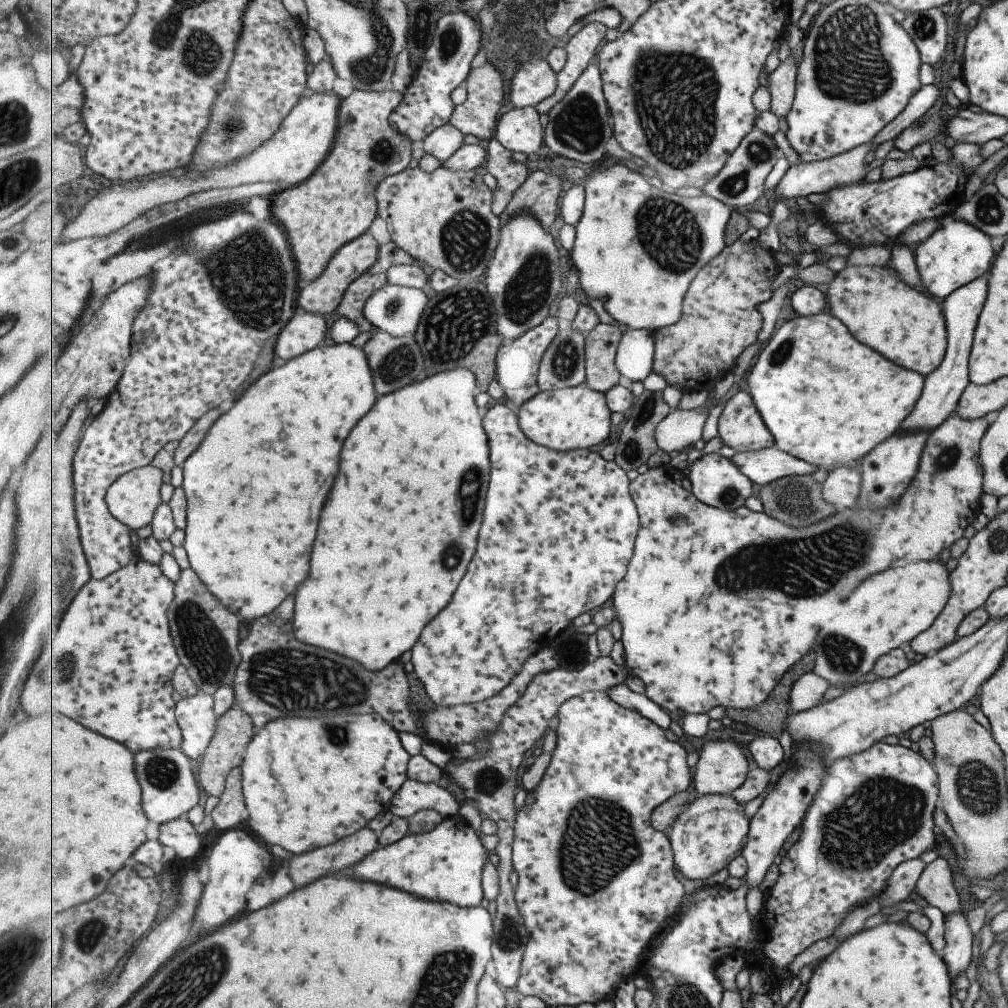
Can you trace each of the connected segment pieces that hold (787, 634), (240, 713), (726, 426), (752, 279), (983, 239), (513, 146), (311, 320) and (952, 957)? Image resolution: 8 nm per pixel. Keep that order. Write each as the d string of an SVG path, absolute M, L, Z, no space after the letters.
M954 414L950 415L940 426L928 432L917 472L915 472L912 482L909 482L906 487L904 494L891 507L869 509L855 506L855 508L839 510L838 514L833 514L803 530L781 524L771 515L764 512L753 512L749 508L742 507L731 511L707 505L698 500L692 491L687 492L683 488L682 471L668 464L651 468L645 474L639 475L632 482L631 492L640 512L640 533L627 575L621 580L616 594L613 596L617 620L622 625L621 641L626 653L625 670L644 683L645 695L649 699L652 699L665 711L675 715L703 715L711 712L715 706L745 710L768 701L772 697L773 690L776 690L780 684L781 678L784 678L784 675L808 653L814 654L814 668L816 667L817 654L813 648L817 646L817 638L821 638L823 624L815 624L815 622L817 622L821 604L827 604L827 606L831 604L831 608L835 608L835 604L837 604L837 608L839 608L839 603L846 601L862 582L872 577L873 574L889 568L905 567L907 564L920 561L938 561L940 552L949 549L956 540L962 537L965 528L970 525L971 518L980 509L979 496L983 491L978 445L987 428L988 423L983 417L966 420L958 418Z
M240 706L231 707L220 717L216 728L216 736L213 737L204 756L198 761L200 766L198 781L201 782L201 786L206 790L207 794L220 798L225 792L227 776L233 769L243 764L248 744L252 741L257 731L251 715L246 713Z
M739 391L728 400L718 422L718 431L723 444L733 448L736 453L759 451L776 446L776 439L765 424L764 418L761 416L750 392Z
M758 240L725 247L693 281L681 320L655 332L654 372L683 392L713 390L715 381L731 372L737 358L757 342L763 326L759 304L771 300L772 283L779 272L775 253Z
M953 212L936 221L938 222L937 229L926 240L915 244L912 252L921 285L925 287L925 294L932 295L934 299L945 299L974 279L981 278L983 275L987 276L994 254L990 238L974 225L956 219Z
M508 106L500 117L496 137L510 151L535 154L543 146L545 129L541 126L540 112L534 106Z
M301 310L281 331L276 344L277 356L290 361L320 347L327 338L327 320L323 315Z
M960 911L944 916L943 938L945 947L939 952L952 982L953 976L963 972L971 960L971 938L973 933Z

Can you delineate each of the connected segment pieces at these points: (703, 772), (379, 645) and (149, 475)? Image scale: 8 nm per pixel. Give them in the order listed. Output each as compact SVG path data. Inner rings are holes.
M711 740L702 746L694 774L700 795L733 795L748 781L749 759L735 740Z
M468 368L446 370L431 378L427 377L425 382L415 382L397 392L390 392L380 397L373 407L373 414L369 414L369 418L365 418L365 422L361 422L361 426L353 430L349 442L345 442L345 454L341 454L341 478L337 478L337 486L333 486L333 494L329 494L325 514L321 514L321 530L317 534L317 546L313 548L311 580L299 586L295 593L296 610L292 624L301 642L313 646L317 644L321 648L353 658L371 671L381 671L394 661L398 661L403 652L411 651L420 641L424 629L453 601L460 583L468 573L469 564L475 558L478 548L477 538L479 530L482 530L481 524L492 475L488 431L484 428L485 414L475 402L475 396L479 391L478 376L472 370Z
M147 465L133 469L120 476L109 488L106 501L113 516L133 530L152 524L154 514L161 502L161 486L164 483L164 470Z

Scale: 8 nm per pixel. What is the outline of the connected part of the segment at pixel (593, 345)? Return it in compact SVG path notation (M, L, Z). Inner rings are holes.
M601 321L586 335L586 383L606 393L621 382L616 356L624 331L619 325Z

